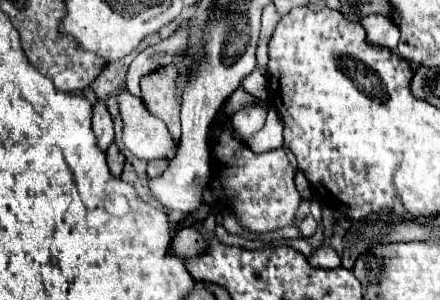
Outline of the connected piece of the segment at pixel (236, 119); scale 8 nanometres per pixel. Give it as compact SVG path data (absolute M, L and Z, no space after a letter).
M251 104L235 112L229 118L229 126L233 128L233 134L245 142L247 138L251 138L257 130L265 126L265 118L267 118L267 108L259 104Z

